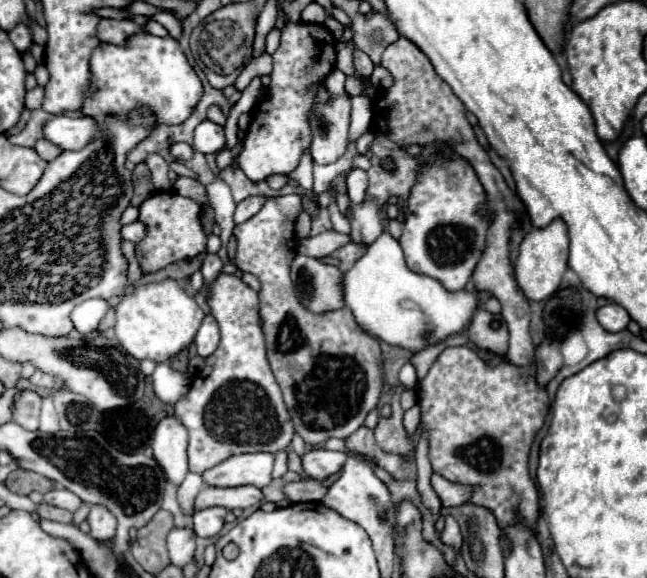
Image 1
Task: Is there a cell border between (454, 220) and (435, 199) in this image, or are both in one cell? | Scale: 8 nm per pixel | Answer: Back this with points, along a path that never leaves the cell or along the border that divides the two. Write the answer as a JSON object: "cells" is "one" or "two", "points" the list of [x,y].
{"cells":"one","points":[[450,210]]}

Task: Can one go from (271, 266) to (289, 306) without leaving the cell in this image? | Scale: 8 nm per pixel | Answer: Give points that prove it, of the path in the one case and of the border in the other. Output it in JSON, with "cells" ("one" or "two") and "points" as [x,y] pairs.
{"cells":"one","points":[[282,277]]}

